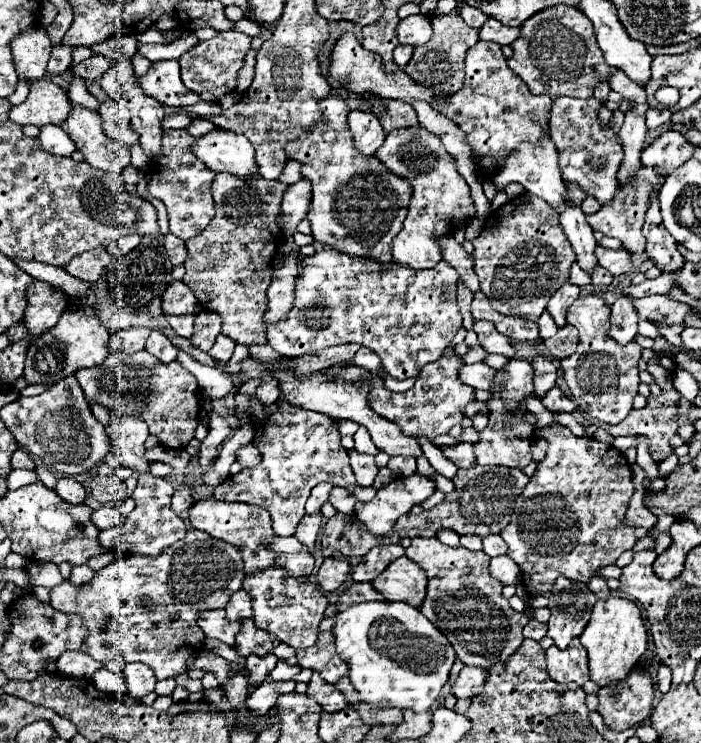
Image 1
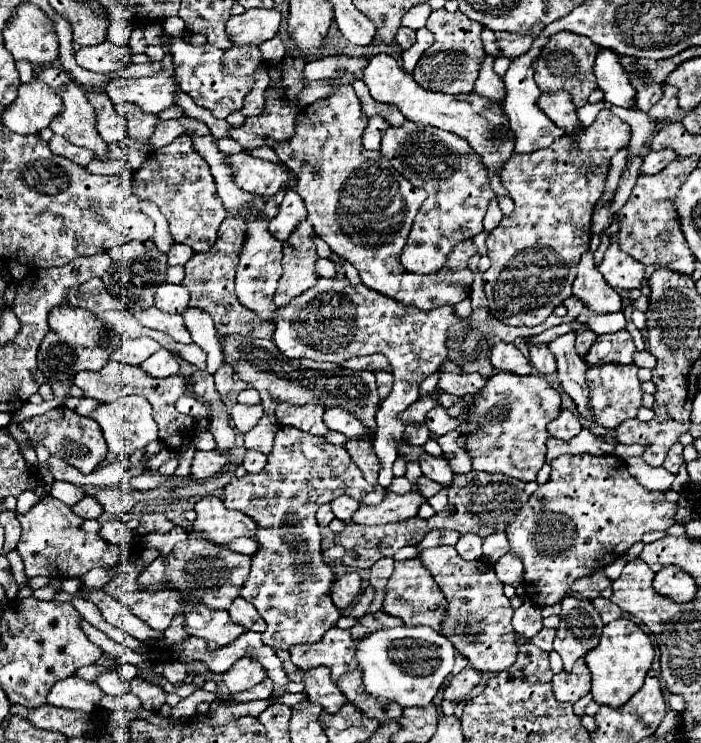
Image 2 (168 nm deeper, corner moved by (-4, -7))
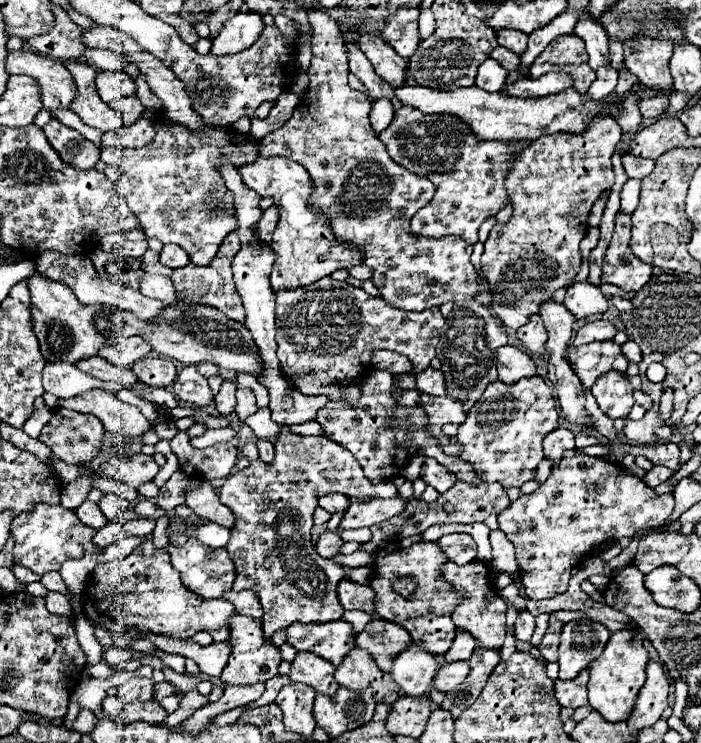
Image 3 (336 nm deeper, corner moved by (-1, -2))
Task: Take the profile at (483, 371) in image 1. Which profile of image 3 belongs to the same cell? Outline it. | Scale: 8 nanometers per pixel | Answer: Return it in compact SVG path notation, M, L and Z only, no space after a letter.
M428 367L426 371L420 371L416 375L416 389L430 395L446 395L446 383L442 371L436 371Z

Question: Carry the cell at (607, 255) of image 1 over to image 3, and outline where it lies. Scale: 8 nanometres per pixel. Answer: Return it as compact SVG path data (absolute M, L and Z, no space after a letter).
M618 211L614 237L602 265L602 283L612 283L624 291L640 291L652 279L652 265L640 261L630 249L630 215Z

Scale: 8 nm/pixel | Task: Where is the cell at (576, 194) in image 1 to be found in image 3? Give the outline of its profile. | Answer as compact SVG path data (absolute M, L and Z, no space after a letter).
M604 117L604 119L594 119L594 121L592 121L592 127L588 127L588 131L584 131L584 133L580 133L580 135L568 135L568 133L542 135L540 139L532 141L532 145L530 145L526 151L522 151L520 157L514 161L514 167L512 167L512 171L510 171L510 175L508 175L508 181L506 181L506 189L508 189L508 195L510 195L512 207L514 207L512 219L510 219L506 225L500 225L500 223L498 223L498 225L490 231L490 237L488 237L488 241L484 243L484 253L482 253L482 275L484 275L486 281L490 283L490 289L492 289L492 311L500 317L502 325L512 327L512 329L518 329L518 327L522 327L524 323L528 323L530 315L538 313L540 303L542 303L548 295L554 295L556 289L570 285L572 279L576 277L576 273L580 271L580 251L578 251L578 245L580 245L582 237L586 235L586 229L588 229L588 221L586 221L586 219L588 219L588 213L590 213L592 203L598 199L598 195L600 195L604 189L612 187L612 183L614 183L614 171L612 171L612 161L610 161L610 159L612 159L612 155L614 155L614 151L616 151L616 145L618 145L618 141L620 141L620 135L622 135L622 131L620 131L620 125L616 123L616 119L608 119L608 117Z

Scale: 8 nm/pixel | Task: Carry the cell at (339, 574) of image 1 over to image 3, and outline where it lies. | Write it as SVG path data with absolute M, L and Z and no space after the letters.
M342 579L338 585L338 599L344 609L362 609L374 613L374 591L368 585L358 585L348 579Z

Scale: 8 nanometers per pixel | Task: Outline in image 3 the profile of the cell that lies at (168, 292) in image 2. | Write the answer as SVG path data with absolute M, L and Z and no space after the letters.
M144 273L140 277L140 291L146 297L154 297L160 299L162 303L174 303L176 301L176 291L174 285L168 277L164 275L152 275L152 273Z

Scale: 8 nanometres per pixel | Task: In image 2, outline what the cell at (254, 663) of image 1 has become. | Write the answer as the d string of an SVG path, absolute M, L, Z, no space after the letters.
M265 678L263 682L259 682L255 688L247 690L245 694L237 694L237 696L227 696L227 700L235 700L235 702L251 702L251 700L267 700L267 696L271 696L271 680Z

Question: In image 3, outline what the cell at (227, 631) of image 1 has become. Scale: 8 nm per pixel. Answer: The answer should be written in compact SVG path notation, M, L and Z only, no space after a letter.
M148 539L146 543L140 543L128 557L96 565L90 583L82 593L82 613L90 625L110 629L116 637L114 645L130 647L146 633L188 639L198 631L206 631L216 643L226 641L226 619L234 613L234 607L222 597L204 599L186 589L180 581L180 573L170 563L168 551L164 547L154 547L152 539Z

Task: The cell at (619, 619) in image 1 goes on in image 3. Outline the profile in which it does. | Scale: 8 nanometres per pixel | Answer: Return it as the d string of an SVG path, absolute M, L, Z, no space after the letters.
M628 629L612 633L604 653L588 669L590 671L590 683L588 683L590 707L598 711L610 723L628 719L632 715L638 691L642 689L646 681L646 673L644 673L646 663L648 663L648 651L642 645L642 633L634 633Z

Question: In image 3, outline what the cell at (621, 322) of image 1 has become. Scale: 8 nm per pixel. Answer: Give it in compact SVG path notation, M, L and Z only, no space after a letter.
M612 341L572 347L568 349L566 355L568 355L566 361L570 363L572 371L578 375L578 379L584 383L586 389L592 389L594 381L608 371L626 373L628 365L628 359L622 355L620 345Z

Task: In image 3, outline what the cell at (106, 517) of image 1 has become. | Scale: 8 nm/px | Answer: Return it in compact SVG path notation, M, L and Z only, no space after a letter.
M106 523L106 525L94 535L92 543L98 545L98 547L108 547L108 545L112 545L112 543L116 543L116 541L122 541L122 539L126 539L124 525L120 525L120 523Z

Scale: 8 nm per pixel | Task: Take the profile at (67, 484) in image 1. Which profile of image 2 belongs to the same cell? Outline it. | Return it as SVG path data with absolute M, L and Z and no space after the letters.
M83 496L83 498L73 506L73 512L75 512L77 516L81 516L81 518L91 518L91 520L95 520L95 518L99 518L99 514L103 512L103 508L99 508L99 504L97 504L97 500L95 500L93 496Z

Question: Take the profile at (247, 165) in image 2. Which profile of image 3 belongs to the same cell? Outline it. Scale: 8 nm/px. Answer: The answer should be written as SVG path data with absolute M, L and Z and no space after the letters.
M258 157L256 163L242 167L240 175L244 183L260 197L272 197L280 213L278 227L270 243L272 251L276 253L276 263L272 265L270 273L270 283L274 289L306 287L322 277L332 275L338 269L348 269L352 265L362 263L362 253L354 245L338 241L330 229L330 221L326 219L326 215L314 211L308 203L312 193L312 179L300 163L290 161L286 157Z

